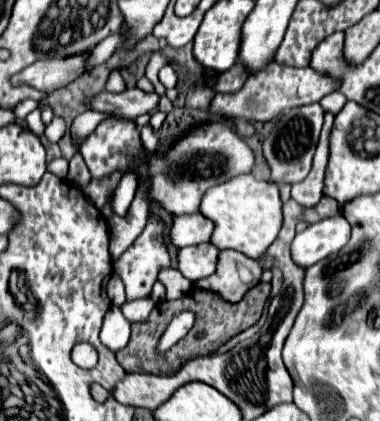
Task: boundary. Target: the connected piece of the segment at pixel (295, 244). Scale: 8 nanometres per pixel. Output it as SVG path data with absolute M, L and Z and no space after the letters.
M344 215L324 219L296 233L292 241L292 259L300 267L310 267L328 255L340 251L350 239L350 223Z

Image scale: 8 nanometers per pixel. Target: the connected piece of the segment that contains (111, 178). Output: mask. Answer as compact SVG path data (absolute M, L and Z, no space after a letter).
M116 171L116 175L106 175L106 177L100 177L100 179L92 179L92 181L88 183L88 187L84 189L86 197L88 197L98 209L102 209L102 207L106 205L106 201L110 199L112 191L116 189L120 177L122 177L122 171Z

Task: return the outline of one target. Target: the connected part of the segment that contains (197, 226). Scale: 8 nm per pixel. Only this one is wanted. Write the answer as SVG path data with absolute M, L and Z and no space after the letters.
M200 213L192 215L180 215L174 217L174 225L170 229L170 239L176 247L188 247L198 245L204 241L210 241L214 223L210 219L204 219Z

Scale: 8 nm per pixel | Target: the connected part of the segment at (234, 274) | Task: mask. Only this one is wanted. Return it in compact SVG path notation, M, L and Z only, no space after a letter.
M226 249L226 251L220 251L220 259L214 275L200 281L196 287L216 291L226 301L236 303L246 295L248 289L260 283L262 273L264 269L256 259L250 259L240 251Z

